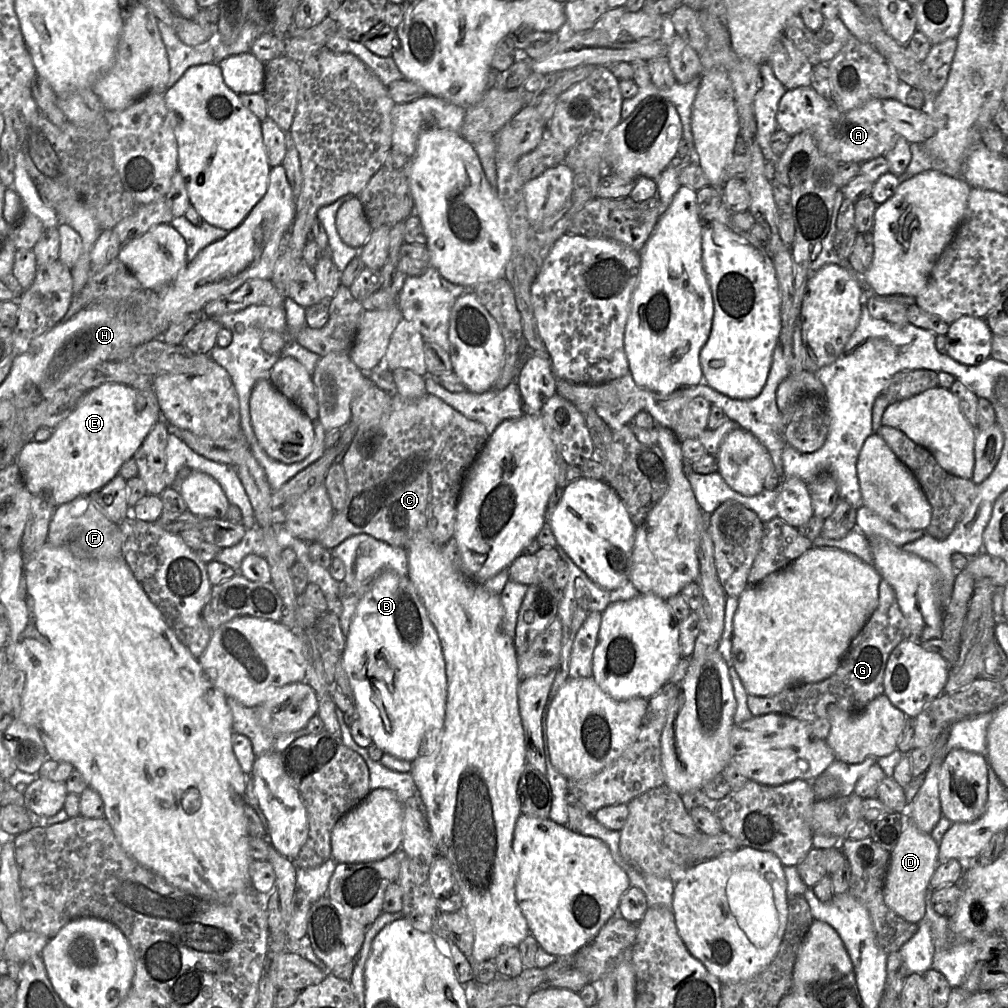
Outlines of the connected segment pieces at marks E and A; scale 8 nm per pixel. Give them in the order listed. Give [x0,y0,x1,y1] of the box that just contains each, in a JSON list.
[[17,382,162,506],[776,86,935,164]]

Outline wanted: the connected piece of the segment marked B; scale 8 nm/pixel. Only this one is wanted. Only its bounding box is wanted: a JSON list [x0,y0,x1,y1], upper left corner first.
[342,570,447,762]

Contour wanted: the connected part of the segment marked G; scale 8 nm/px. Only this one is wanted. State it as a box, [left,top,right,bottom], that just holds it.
[747,577,909,740]

